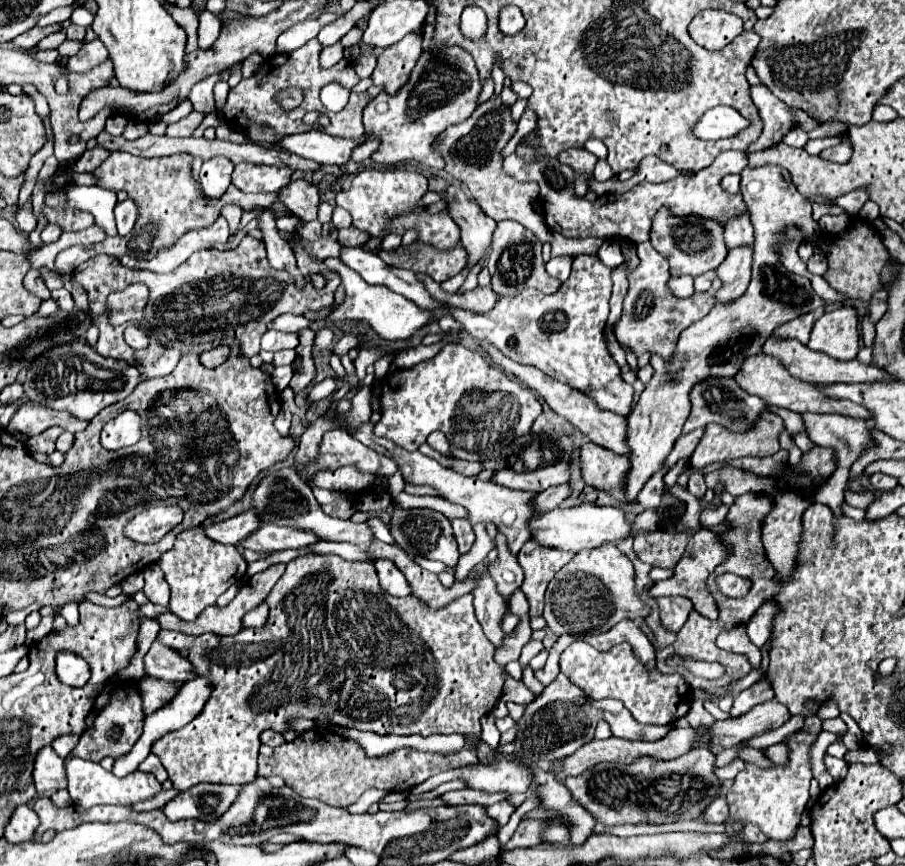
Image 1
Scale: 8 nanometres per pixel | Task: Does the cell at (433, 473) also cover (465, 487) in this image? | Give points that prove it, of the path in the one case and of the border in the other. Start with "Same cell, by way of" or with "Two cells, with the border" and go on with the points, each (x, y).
Same cell, by way of (449, 485)

